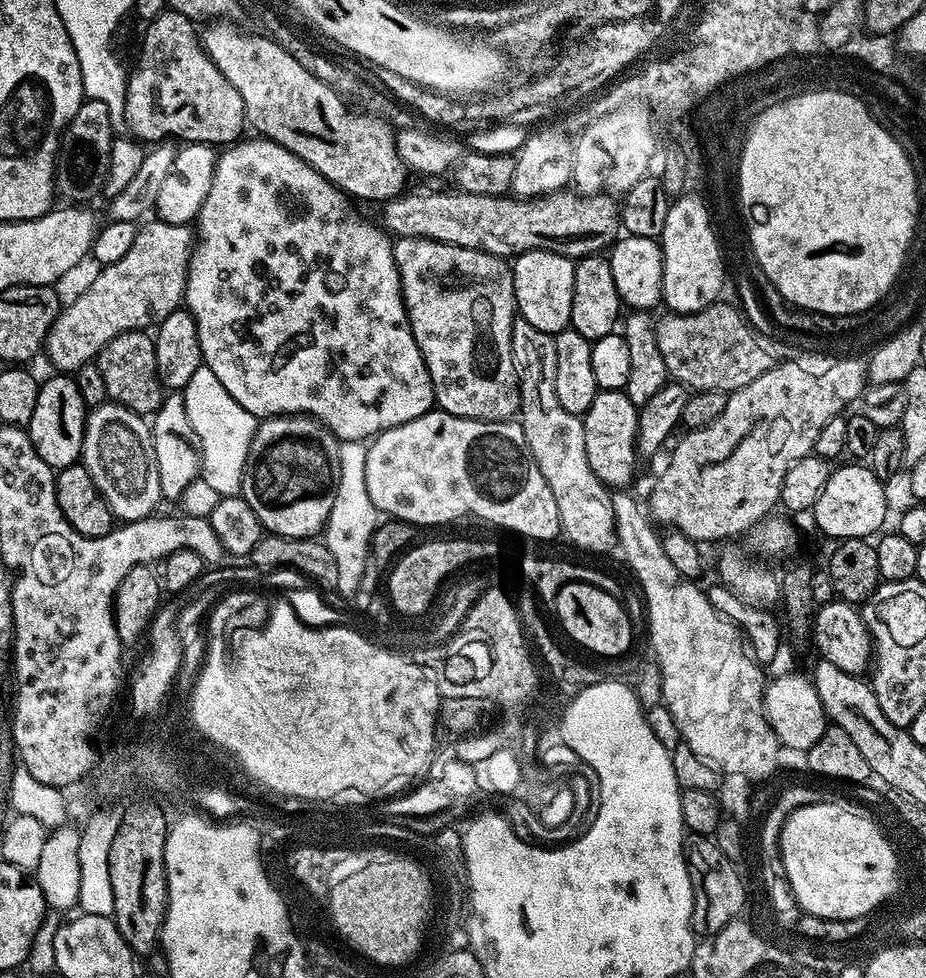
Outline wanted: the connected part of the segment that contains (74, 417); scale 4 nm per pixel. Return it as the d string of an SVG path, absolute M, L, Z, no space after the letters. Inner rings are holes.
M52 374L48 381L40 384L38 402L34 402L34 414L26 425L26 431L42 459L53 470L61 470L81 459L85 419L86 405L82 402L82 394L78 394L75 379L68 374Z

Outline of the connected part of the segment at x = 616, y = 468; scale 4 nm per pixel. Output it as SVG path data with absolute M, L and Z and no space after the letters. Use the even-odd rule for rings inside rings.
M597 391L594 402L590 402L590 410L583 414L586 430L586 462L590 462L590 470L598 474L603 484L609 489L624 490L636 476L636 435L638 434L638 405L628 397L627 391Z

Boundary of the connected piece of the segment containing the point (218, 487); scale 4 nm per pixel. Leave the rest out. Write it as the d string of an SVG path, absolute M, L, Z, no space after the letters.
M203 364L194 372L182 393L185 398L186 416L191 433L197 440L201 457L200 478L214 488L222 498L239 495L244 472L238 472L238 470L241 470L240 462L244 462L242 458L248 458L250 442L253 440L258 423L257 417L250 414L248 410L242 409L234 398L229 397L228 400L212 400L208 408L220 408L220 412L212 412L212 416L204 416L208 424L200 424L200 420L196 420L196 412L192 412L192 408L196 408L196 396L228 395L226 388L222 386L222 382L218 381L214 372Z

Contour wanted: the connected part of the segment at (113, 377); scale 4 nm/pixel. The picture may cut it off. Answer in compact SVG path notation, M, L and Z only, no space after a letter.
M147 331L123 332L106 345L95 364L102 370L106 382L106 394L113 404L121 404L139 416L147 417L157 412L163 403L166 389L158 378L158 362L154 358L155 339Z

